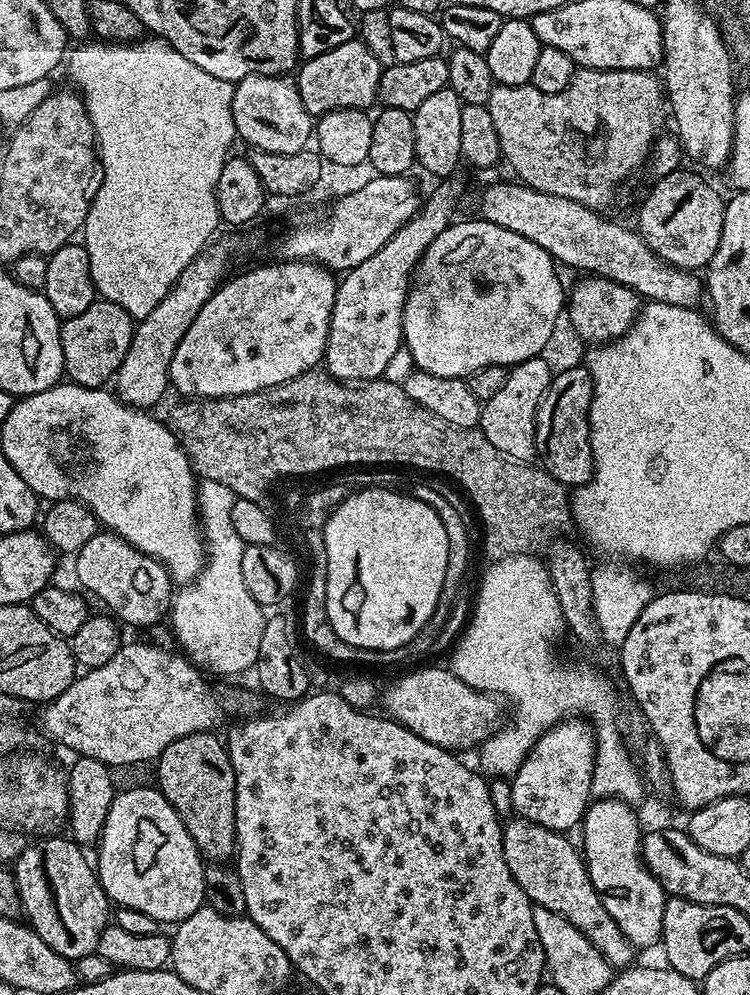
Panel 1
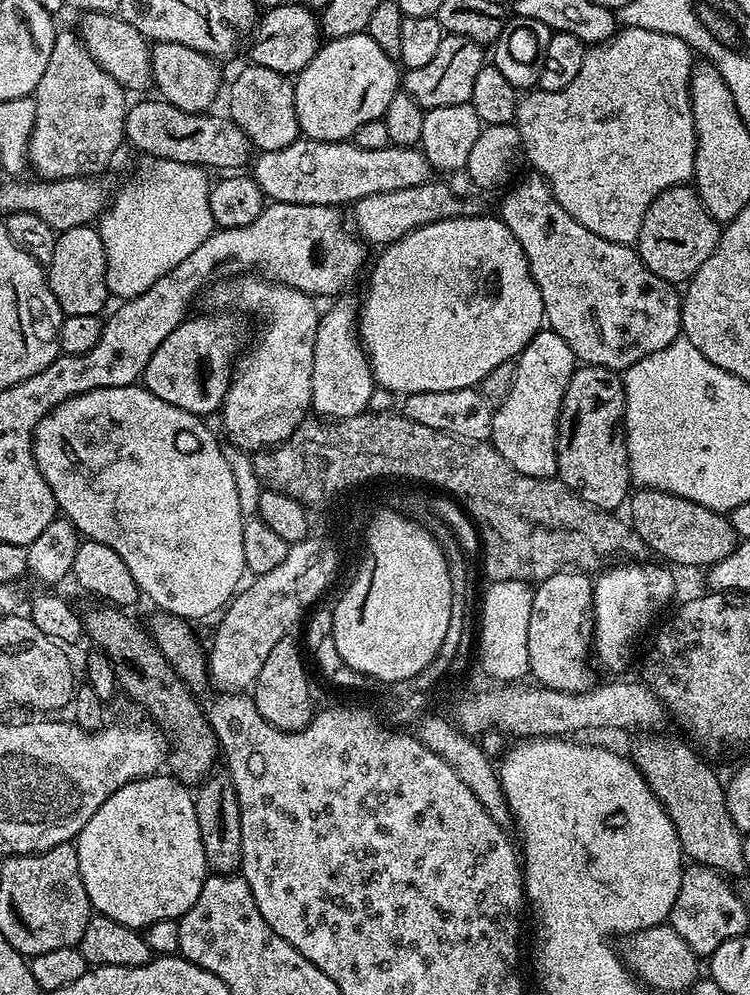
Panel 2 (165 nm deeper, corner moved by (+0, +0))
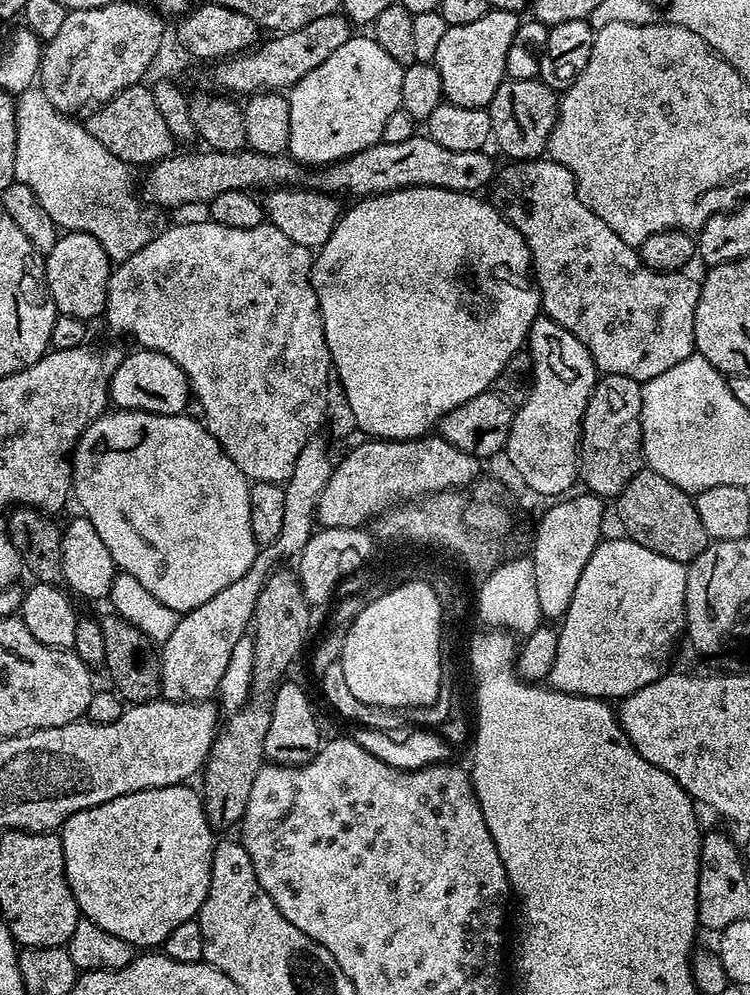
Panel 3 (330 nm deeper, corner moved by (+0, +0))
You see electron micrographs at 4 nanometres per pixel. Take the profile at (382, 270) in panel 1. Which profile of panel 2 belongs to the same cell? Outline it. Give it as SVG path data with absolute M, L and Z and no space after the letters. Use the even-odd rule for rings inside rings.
M340 298L327 313L321 315L314 346L314 374L312 375L311 411L317 417L335 422L369 411L372 391L378 385L372 376L372 363L360 342L358 308L354 303Z

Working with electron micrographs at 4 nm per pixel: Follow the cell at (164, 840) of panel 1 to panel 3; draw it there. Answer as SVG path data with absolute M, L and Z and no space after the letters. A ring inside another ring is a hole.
M182 783L151 788L78 810L58 832L64 851L64 873L81 917L130 942L137 950L163 945L177 926L199 913L210 890L214 830L204 813L201 793L188 787L192 786Z

